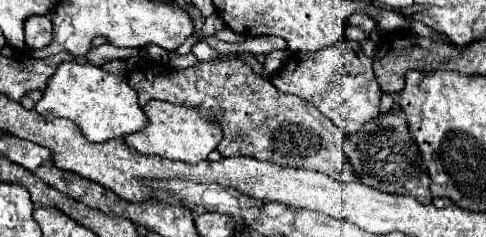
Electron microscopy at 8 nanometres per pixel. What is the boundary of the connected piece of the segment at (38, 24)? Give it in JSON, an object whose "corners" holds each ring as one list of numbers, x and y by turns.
{"corners":[[29,17,25,21,25,45,29,49,43,49,51,41,53,25,47,17]]}

